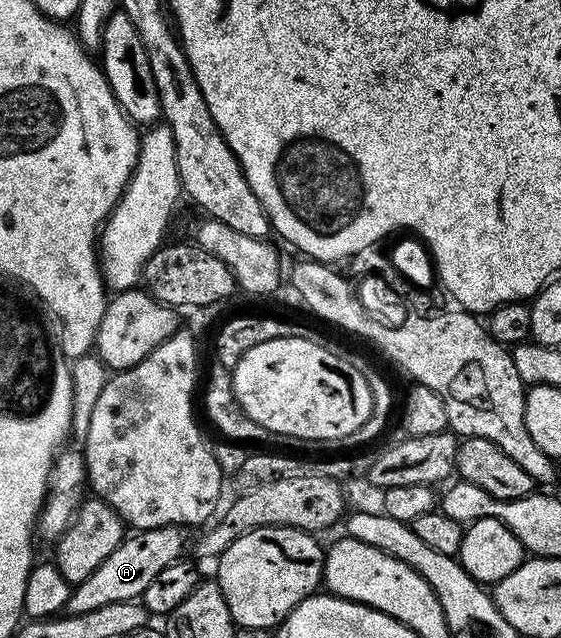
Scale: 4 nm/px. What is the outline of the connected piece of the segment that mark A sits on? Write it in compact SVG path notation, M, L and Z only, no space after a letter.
M171 525L127 534L122 544L112 549L108 558L85 581L73 584L65 614L92 613L92 609L101 609L116 601L141 600L144 589L148 589L149 583L156 578L156 573L160 573L160 569L168 569L168 565L183 558L182 546L186 539L182 536L182 531L181 526Z

